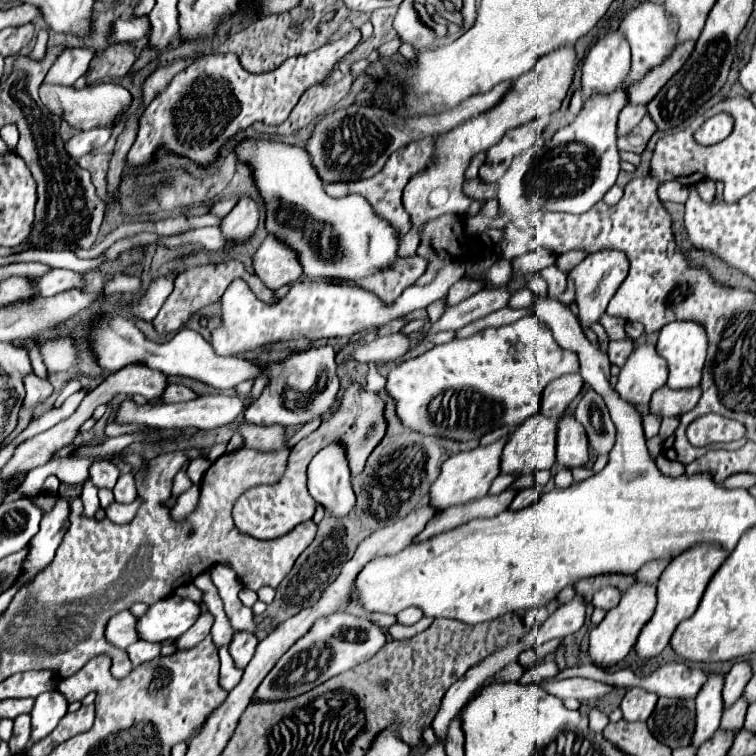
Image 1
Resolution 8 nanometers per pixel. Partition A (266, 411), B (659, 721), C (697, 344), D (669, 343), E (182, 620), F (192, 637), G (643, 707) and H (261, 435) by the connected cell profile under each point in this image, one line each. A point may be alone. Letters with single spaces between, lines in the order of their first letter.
A
B
C D
E
F
G
H

